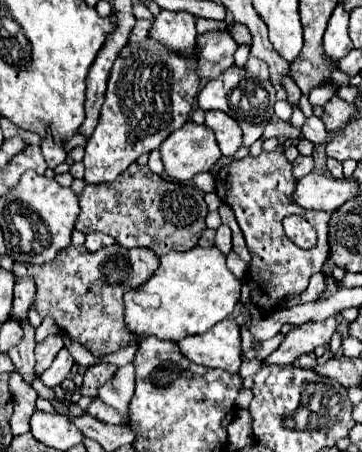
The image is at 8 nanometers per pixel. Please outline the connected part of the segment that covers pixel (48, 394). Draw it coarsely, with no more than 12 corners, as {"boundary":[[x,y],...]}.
{"boundary":[[35,378],[31,384],[38,396],[57,400],[54,390]]}

